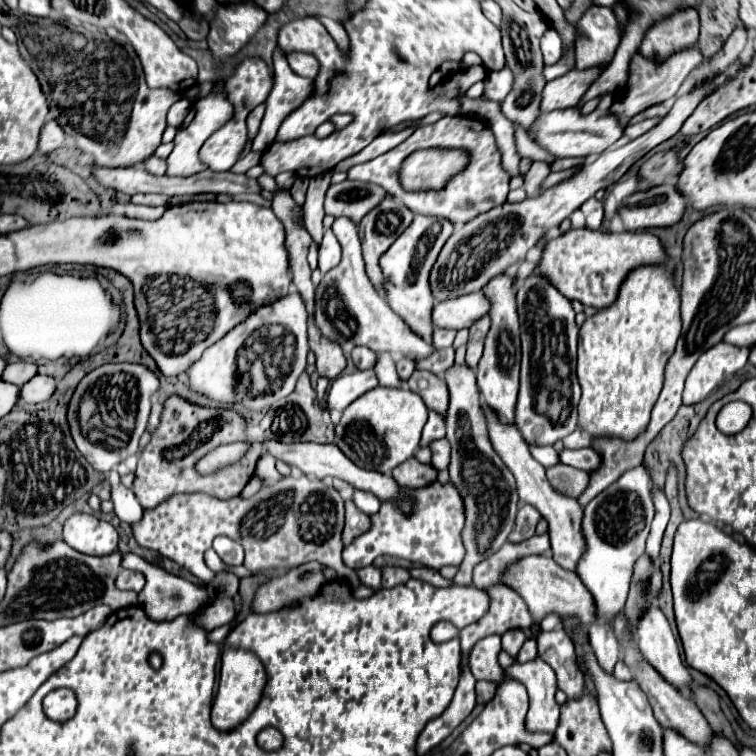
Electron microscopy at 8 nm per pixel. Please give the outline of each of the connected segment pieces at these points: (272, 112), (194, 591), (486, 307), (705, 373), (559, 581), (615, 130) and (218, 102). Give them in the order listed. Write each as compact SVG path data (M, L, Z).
M280 47L274 49L274 73L276 81L266 99L266 115L262 119L258 135L252 141L252 151L264 151L276 139L282 121L292 111L296 111L312 93L312 81L292 73Z
M126 553L122 557L122 567L136 569L136 571L142 571L144 573L146 587L138 593L138 605L144 609L144 613L148 615L148 619L152 619L156 623L160 623L160 621L172 621L178 615L194 613L196 609L200 609L210 599L206 589L196 587L190 581L186 581L182 577L176 577L176 575L172 575L172 573L168 573L168 571L156 567L156 565L150 565L150 563L146 563L142 557L138 557L134 553Z
M470 293L456 299L448 299L434 305L434 325L448 329L464 329L476 323L476 319L490 313L490 299L486 293Z
M724 341L704 351L686 379L684 405L694 405L706 399L722 381L746 365L748 355L748 347L736 347Z
M528 555L526 559L520 559L520 563L510 563L506 575L502 575L502 583L520 593L520 597L528 603L536 623L540 623L550 611L560 615L576 615L586 627L590 627L594 621L594 601L588 589L582 585L574 571L558 567L550 555Z
M605 92L601 94L601 103L596 107L596 111L588 115L580 115L580 109L562 109L562 111L550 111L550 113L540 113L534 133L536 133L536 143L544 147L548 153L554 157L592 157L600 155L608 147L612 147L620 137L622 137L622 127L618 121L608 115L608 107L612 103L612 94Z
M208 95L206 99L198 99L192 103L190 113L186 115L184 123L180 125L176 137L174 137L174 151L168 155L168 175L180 175L180 177L188 177L188 175L196 175L200 171L206 169L206 165L200 161L198 151L202 147L202 143L218 129L222 127L228 119L232 117L232 103L224 97L224 95Z

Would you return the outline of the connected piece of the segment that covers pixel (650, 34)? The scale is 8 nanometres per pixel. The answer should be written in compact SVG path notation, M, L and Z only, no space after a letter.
M682 11L682 15L674 15L674 19L658 23L658 27L650 27L640 43L640 51L646 57L664 59L674 51L698 43L698 33L700 23L696 19L696 11Z

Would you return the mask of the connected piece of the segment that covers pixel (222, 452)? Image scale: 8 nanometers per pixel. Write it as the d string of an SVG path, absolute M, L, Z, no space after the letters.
M248 443L222 445L222 447L218 447L218 449L210 451L206 457L202 457L202 459L198 461L196 469L198 469L200 473L216 471L216 469L220 469L220 467L224 467L224 465L230 465L230 463L238 461L238 459L244 455L244 451L246 451L246 449L248 449Z

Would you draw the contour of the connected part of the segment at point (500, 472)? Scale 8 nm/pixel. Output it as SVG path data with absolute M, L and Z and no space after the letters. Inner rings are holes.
M452 365L446 369L444 379L450 391L450 407L446 417L446 439L452 443L452 461L450 461L450 479L464 501L466 525L462 531L462 541L466 547L466 557L458 567L454 577L456 583L470 583L472 569L492 555L506 543L516 511L518 511L518 491L514 487L514 475L510 469L498 459L494 447L490 447L490 439L486 435L486 415L482 415L482 399L474 379L474 371L466 365Z

